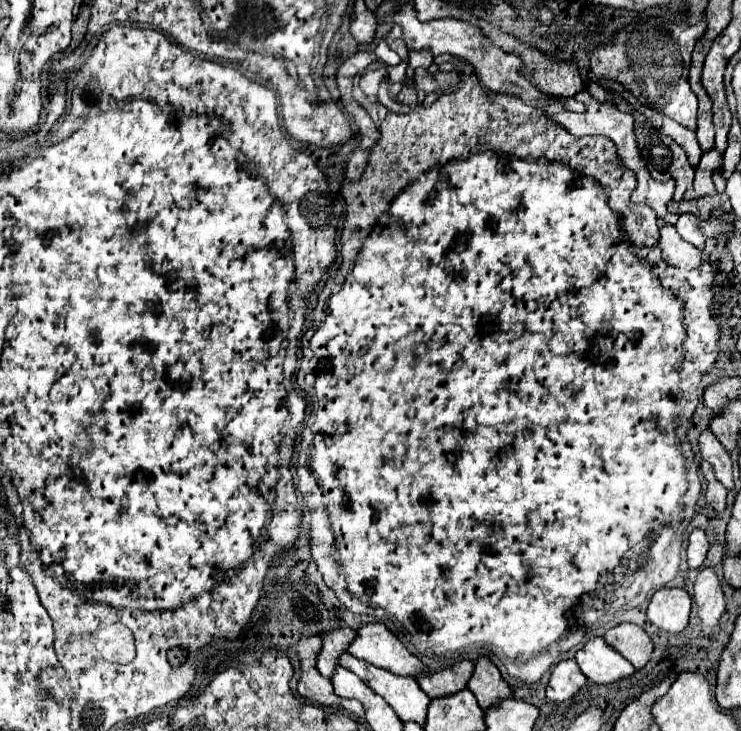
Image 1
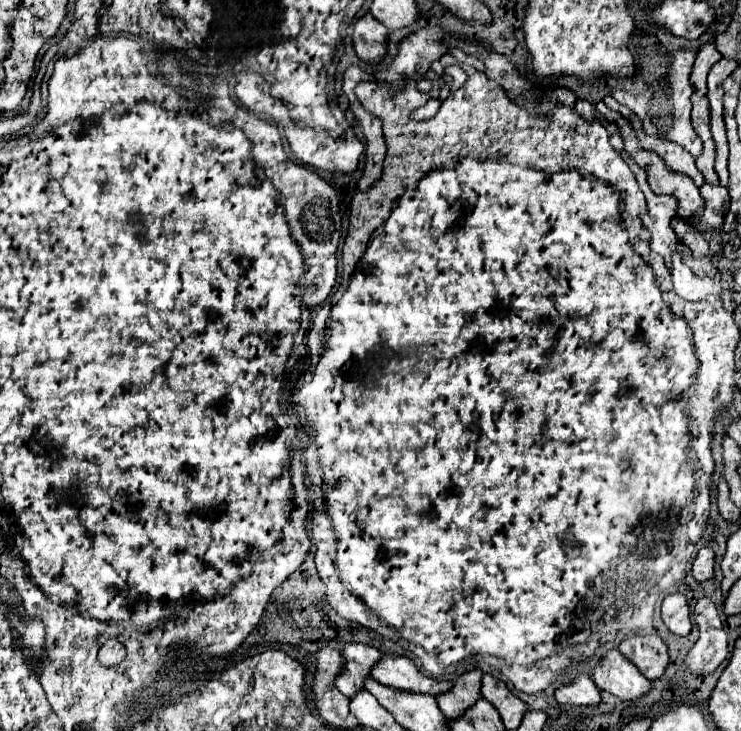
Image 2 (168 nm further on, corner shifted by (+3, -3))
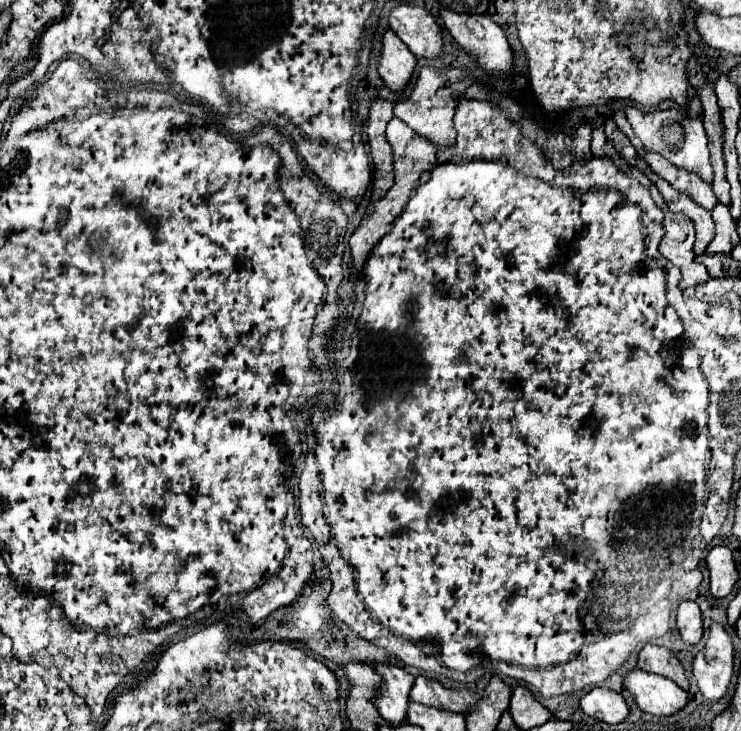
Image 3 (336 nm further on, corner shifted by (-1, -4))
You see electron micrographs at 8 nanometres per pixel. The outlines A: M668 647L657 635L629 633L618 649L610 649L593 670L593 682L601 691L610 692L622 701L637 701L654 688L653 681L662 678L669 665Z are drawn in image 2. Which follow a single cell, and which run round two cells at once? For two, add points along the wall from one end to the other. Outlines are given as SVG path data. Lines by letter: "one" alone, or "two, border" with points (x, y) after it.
A: two, border (618, 648), (618, 651), (626, 659), (652, 681)

